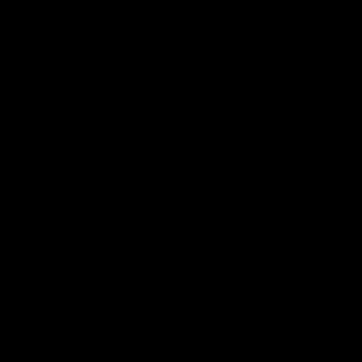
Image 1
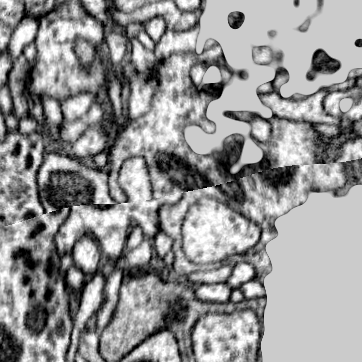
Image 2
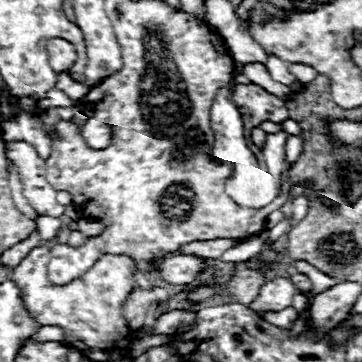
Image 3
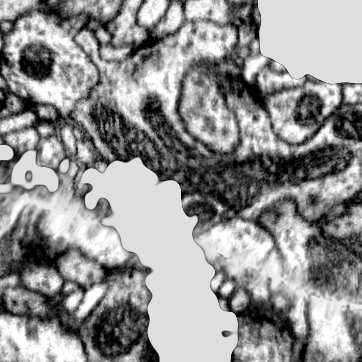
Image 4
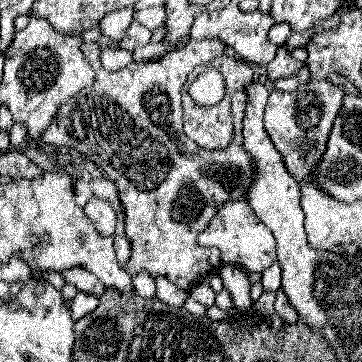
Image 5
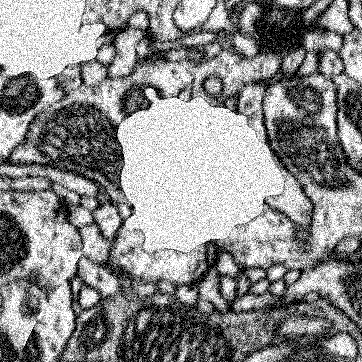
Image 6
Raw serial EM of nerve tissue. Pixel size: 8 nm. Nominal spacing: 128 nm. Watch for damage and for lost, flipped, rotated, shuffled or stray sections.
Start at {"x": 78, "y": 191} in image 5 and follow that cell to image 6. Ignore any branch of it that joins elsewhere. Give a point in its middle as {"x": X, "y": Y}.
{"x": 80, "y": 217}

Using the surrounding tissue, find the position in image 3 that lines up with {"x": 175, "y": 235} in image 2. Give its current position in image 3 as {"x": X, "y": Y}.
{"x": 256, "y": 210}

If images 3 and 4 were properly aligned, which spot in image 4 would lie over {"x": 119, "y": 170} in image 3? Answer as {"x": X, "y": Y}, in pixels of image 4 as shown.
{"x": 183, "y": 100}

